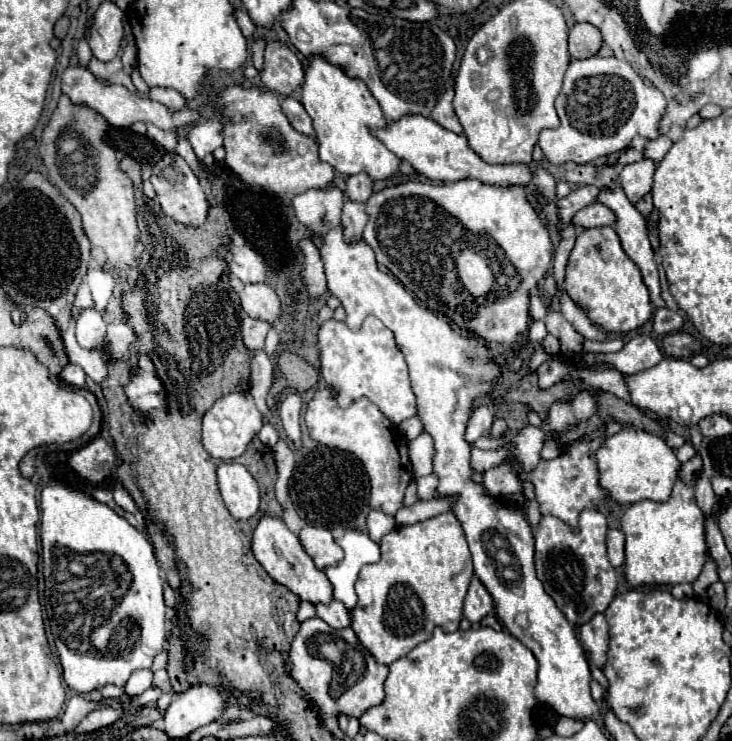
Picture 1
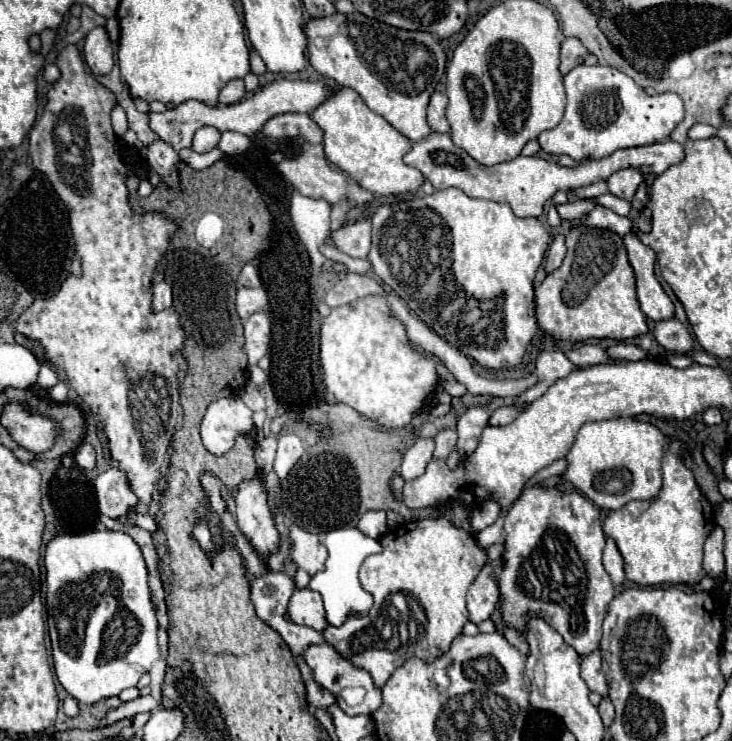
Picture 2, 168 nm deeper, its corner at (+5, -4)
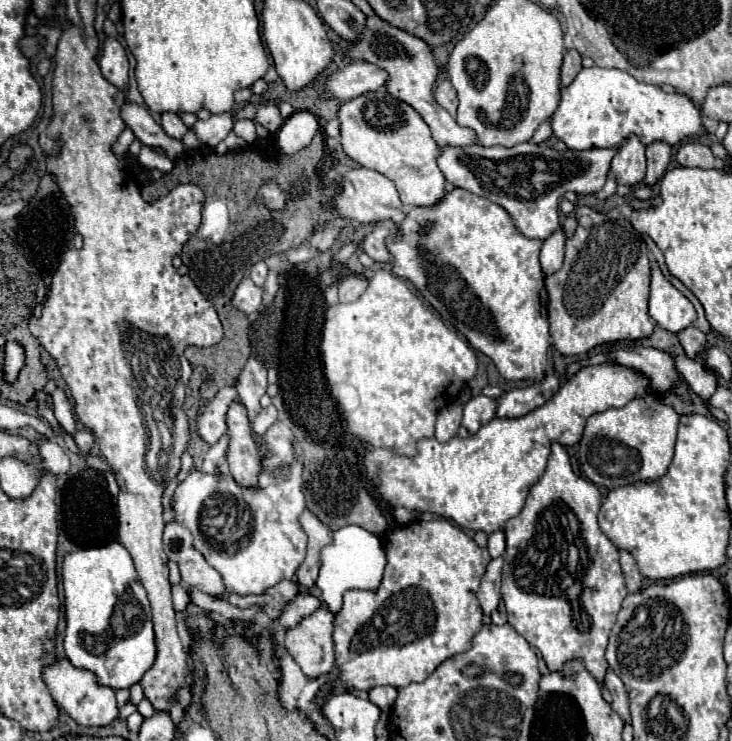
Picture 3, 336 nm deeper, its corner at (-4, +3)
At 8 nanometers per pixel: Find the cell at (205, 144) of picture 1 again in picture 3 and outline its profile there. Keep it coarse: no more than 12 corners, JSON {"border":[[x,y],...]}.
{"border":[[230,113],[198,119],[192,131],[204,145],[216,147],[232,131]]}

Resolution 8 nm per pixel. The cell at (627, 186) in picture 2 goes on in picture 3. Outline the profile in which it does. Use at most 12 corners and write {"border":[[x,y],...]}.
{"border":[[630,135],[614,155],[618,185],[638,185],[646,173],[644,145]]}

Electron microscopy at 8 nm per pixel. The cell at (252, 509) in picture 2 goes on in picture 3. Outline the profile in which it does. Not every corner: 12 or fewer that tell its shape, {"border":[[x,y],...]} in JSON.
{"border":[[232,401],[226,415],[226,463],[238,485],[250,487],[260,455],[248,411]]}

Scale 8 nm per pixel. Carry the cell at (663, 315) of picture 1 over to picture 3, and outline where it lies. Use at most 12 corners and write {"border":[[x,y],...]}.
{"border":[[696,327],[678,339],[690,359],[706,351],[706,335]]}

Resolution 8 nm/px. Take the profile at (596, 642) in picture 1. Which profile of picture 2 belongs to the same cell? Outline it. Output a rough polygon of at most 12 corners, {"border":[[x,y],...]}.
{"border":[[599,648],[581,658],[581,676],[591,690],[607,696]]}

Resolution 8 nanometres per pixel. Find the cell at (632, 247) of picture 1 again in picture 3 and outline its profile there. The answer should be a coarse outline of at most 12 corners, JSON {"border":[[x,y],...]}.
{"border":[[652,269],[648,313],[680,333],[696,321],[694,305]]}

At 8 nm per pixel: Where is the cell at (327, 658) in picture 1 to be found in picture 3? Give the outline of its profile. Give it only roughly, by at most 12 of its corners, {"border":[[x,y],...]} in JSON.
{"border":[[374,687],[370,701],[384,711],[392,709],[398,689]]}

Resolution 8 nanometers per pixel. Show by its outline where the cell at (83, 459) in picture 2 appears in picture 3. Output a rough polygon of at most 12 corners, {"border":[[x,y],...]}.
{"border":[[76,431],[74,441],[82,455],[88,455],[94,445],[90,431]]}

